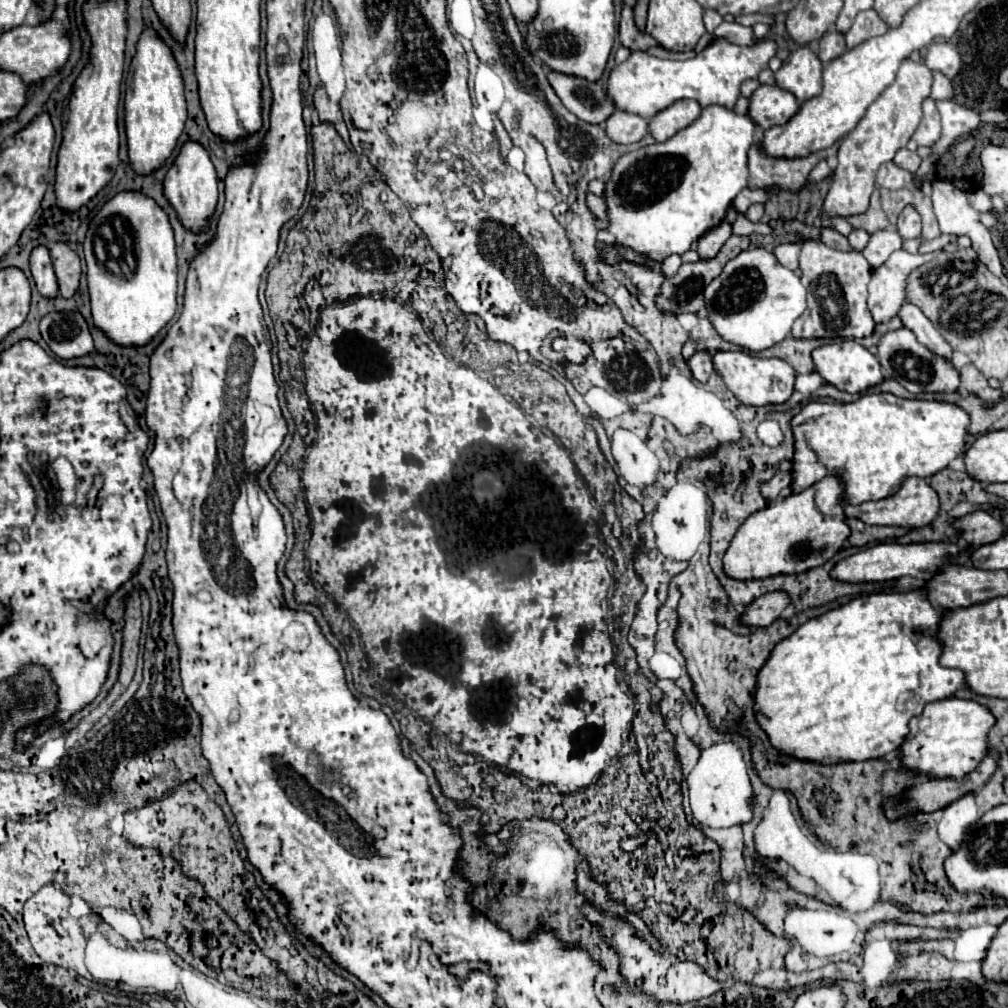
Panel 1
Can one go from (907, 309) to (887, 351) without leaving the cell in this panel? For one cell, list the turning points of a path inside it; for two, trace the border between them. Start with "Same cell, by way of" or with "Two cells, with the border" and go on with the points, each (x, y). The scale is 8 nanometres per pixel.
Two cells, with the border (904, 327), (911, 330), (916, 340), (926, 346), (930, 352), (936, 353), (936, 356), (944, 357), (944, 360), (948, 362), (954, 362)

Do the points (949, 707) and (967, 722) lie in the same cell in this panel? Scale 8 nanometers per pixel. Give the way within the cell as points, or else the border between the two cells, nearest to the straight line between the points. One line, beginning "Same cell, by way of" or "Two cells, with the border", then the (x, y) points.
Same cell, by way of (954, 721)

